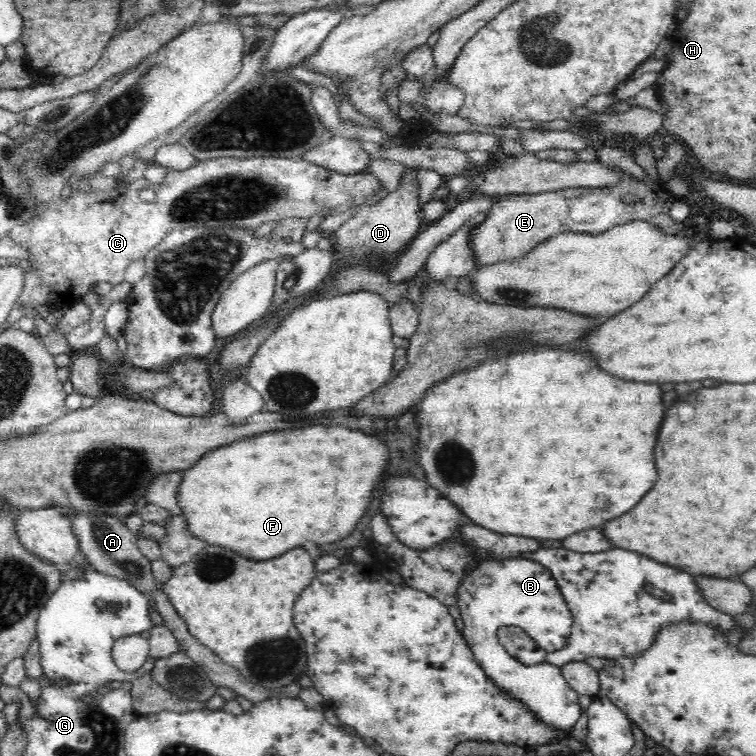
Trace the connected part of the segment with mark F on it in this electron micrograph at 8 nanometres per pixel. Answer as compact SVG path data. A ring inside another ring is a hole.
M344 426L276 430L204 454L194 466L184 471L178 486L178 503L184 512L186 527L196 538L230 548L250 560L268 560L290 548L302 546L306 540L332 544L352 534L372 504L372 496L388 470L388 462L388 446L378 436L362 430Z

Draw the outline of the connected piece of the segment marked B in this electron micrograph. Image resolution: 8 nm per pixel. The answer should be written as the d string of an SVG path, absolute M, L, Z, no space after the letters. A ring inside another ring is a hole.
M476 558L466 566L464 573L466 576L462 578L456 600L464 623L462 634L472 649L476 662L482 667L486 676L495 682L501 692L509 694L511 698L521 700L528 707L528 711L532 712L534 717L538 717L538 721L542 721L544 725L548 725L552 729L566 730L566 733L570 733L582 716L582 708L578 703L579 694L567 683L561 667L548 663L526 666L508 654L508 651L500 644L497 635L498 629L502 626L514 625L524 629L537 642L539 648L547 651L564 648L571 633L573 616L556 580L542 564L538 564L534 560L514 560L514 558L512 560L508 558ZM484 574L494 578L494 582L490 586L478 586L474 582L476 578L480 578Z

